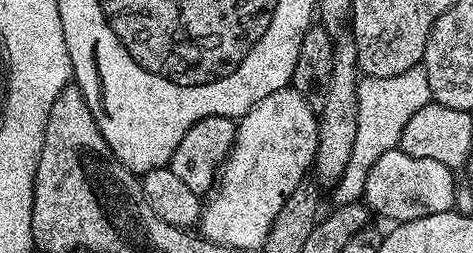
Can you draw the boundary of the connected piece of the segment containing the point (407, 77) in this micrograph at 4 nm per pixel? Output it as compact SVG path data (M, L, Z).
M413 67L396 77L372 77L371 75L359 78L358 92L356 93L358 112L356 113L356 141L352 145L352 157L344 169L344 173L333 184L334 203L357 203L365 196L368 169L376 165L384 153L398 147L400 137L404 133L404 125L408 125L412 113L420 113L424 105L432 101L428 73L421 67Z

